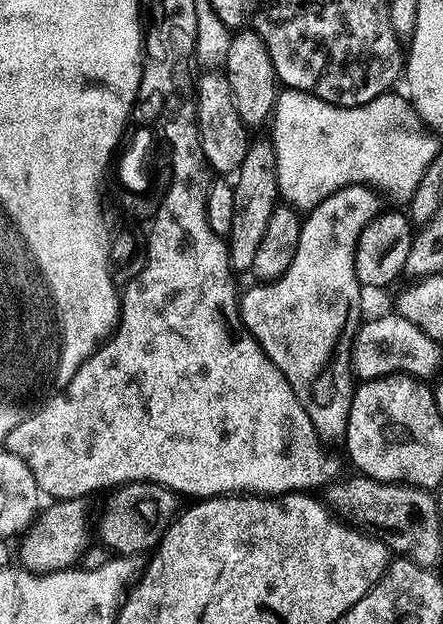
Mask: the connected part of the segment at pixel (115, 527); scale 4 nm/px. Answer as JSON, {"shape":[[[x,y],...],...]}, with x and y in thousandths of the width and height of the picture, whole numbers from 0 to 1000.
{"shape":[[[302,769],[298,776],[271,777],[248,795],[255,796],[239,804],[228,829],[214,833],[217,864],[248,886],[269,891],[309,894],[316,893],[316,885],[343,886],[404,819],[402,796],[381,782],[330,769]]]}

